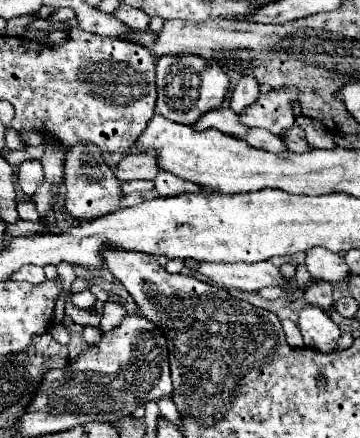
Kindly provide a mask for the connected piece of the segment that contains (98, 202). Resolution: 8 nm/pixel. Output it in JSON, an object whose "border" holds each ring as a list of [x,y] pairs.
{"border":[[[76,145],[66,153],[64,165],[64,193],[66,211],[76,219],[98,219],[102,215],[114,213],[122,201],[120,181],[112,175],[110,167],[102,159],[102,151],[92,145]]]}

